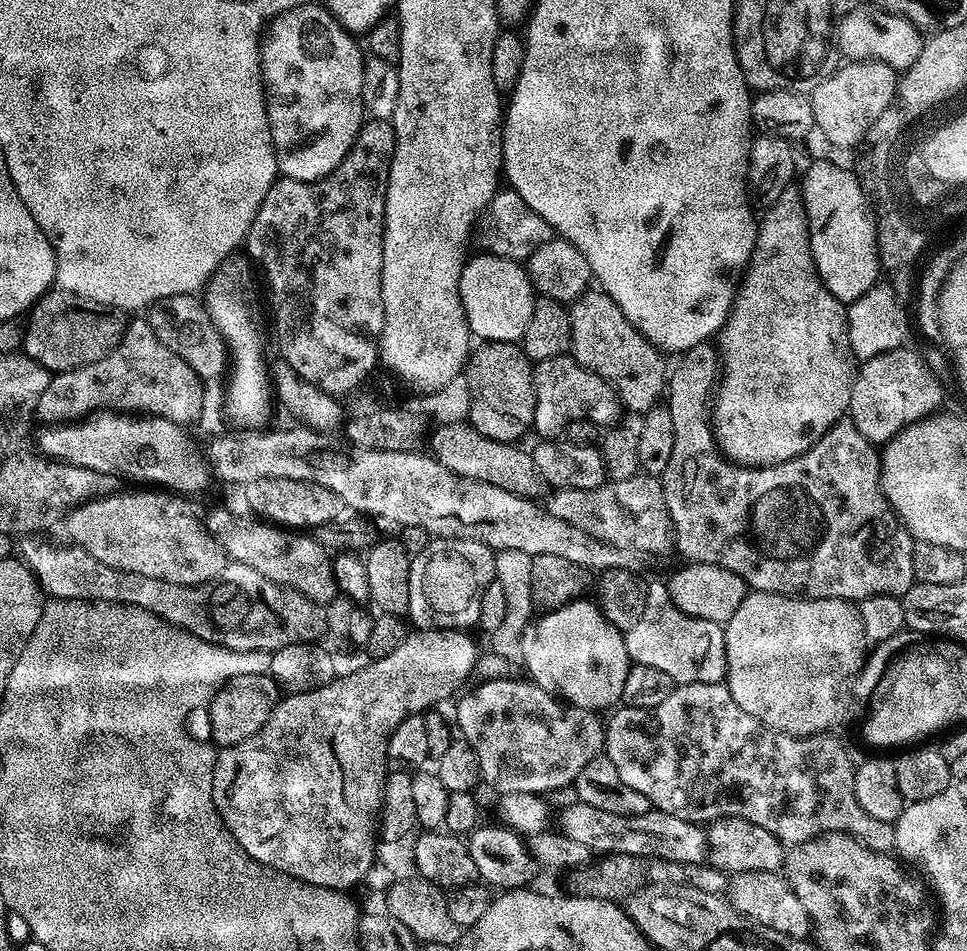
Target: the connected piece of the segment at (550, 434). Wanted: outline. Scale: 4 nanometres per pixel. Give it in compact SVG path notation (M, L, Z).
M571 355L555 356L539 361L532 369L536 395L532 428L537 437L560 438L567 433L568 424L575 420L589 420L597 426L612 426L622 413L616 392L598 374L586 370Z

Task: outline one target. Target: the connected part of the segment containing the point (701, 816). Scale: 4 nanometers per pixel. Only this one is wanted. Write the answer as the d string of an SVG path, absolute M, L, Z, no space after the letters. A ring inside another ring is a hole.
M694 682L693 684L677 684L672 692L659 706L653 708L625 708L617 707L607 717L604 730L604 751L610 762L614 762L614 770L622 777L626 786L638 790L638 794L646 794L646 798L652 803L657 812L674 814L674 818L682 818L686 822L704 826L714 820L721 820L726 816L740 818L746 822L754 822L754 826L762 826L762 830L770 830L786 846L802 846L811 840L817 840L820 836L831 836L839 834L850 836L862 846L866 846L875 852L891 853L896 847L896 826L886 822L878 822L878 818L870 818L862 806L858 806L858 794L854 794L854 760L848 757L846 749L840 745L840 740L833 734L817 734L814 736L791 736L785 732L775 732L774 729L766 727L754 714L746 714L738 702L734 702L734 694L730 694L727 683L711 684L710 682Z

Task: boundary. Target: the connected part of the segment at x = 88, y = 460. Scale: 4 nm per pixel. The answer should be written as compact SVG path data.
M97 410L71 422L48 422L43 426L36 432L35 447L52 460L117 475L125 481L145 480L145 485L173 494L200 492L210 481L207 461L184 433L187 431L161 416Z

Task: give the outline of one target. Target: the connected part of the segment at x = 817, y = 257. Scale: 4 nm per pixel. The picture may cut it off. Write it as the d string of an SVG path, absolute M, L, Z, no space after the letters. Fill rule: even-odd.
M812 164L802 179L802 191L816 275L835 300L862 298L881 279L882 267L876 249L876 221L859 179L836 164Z

